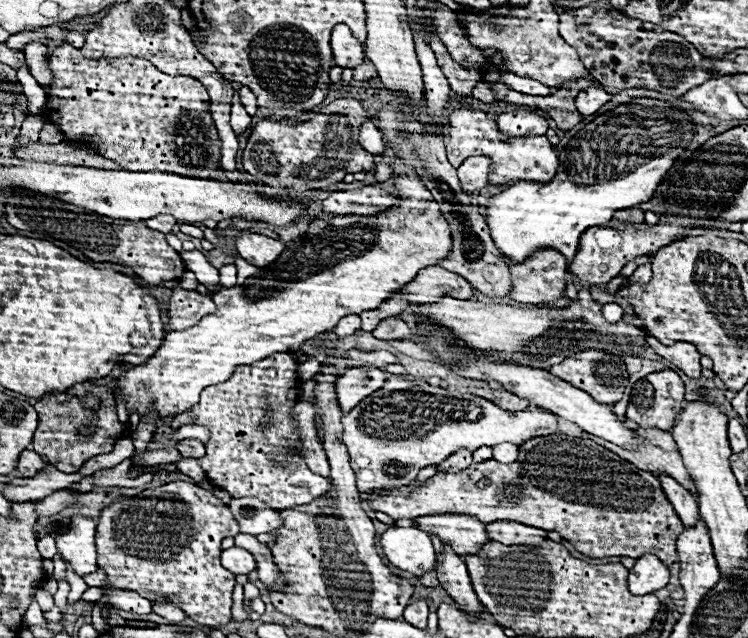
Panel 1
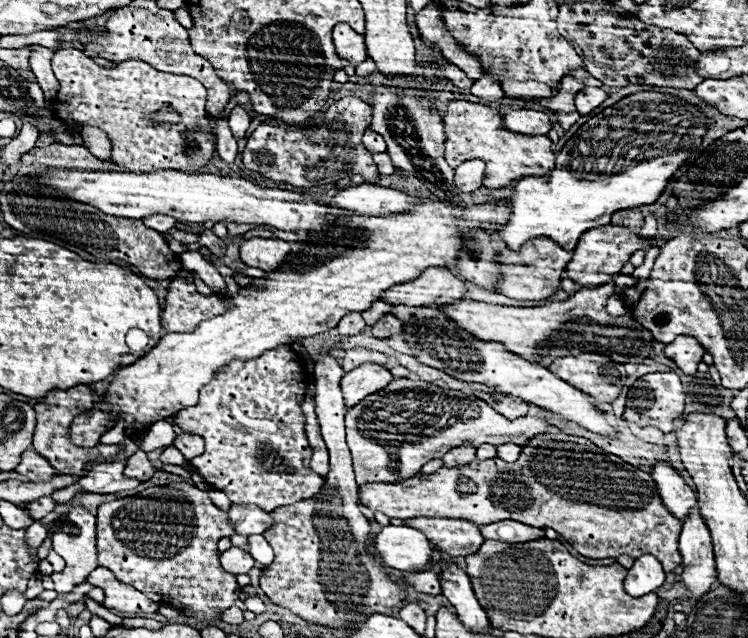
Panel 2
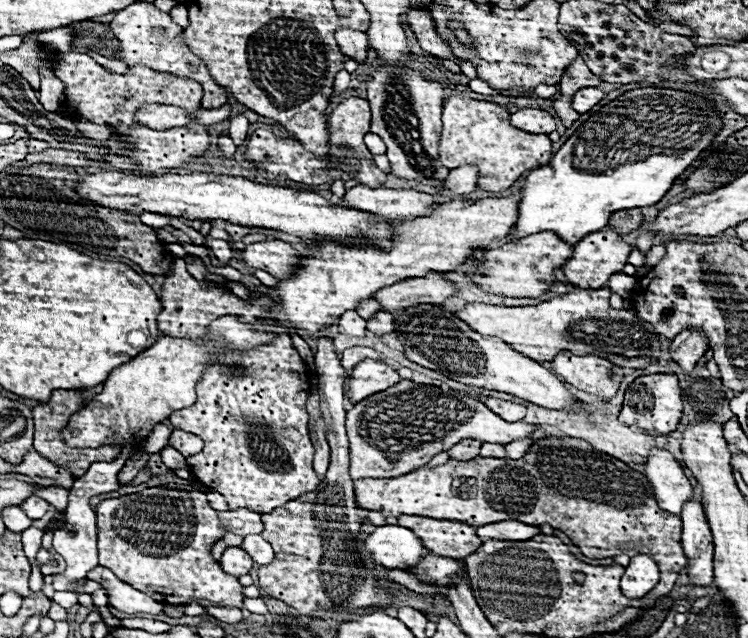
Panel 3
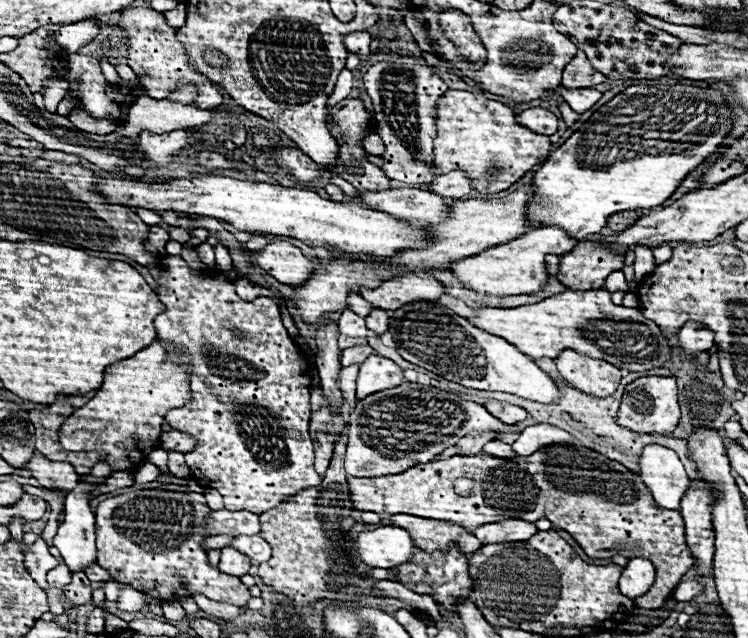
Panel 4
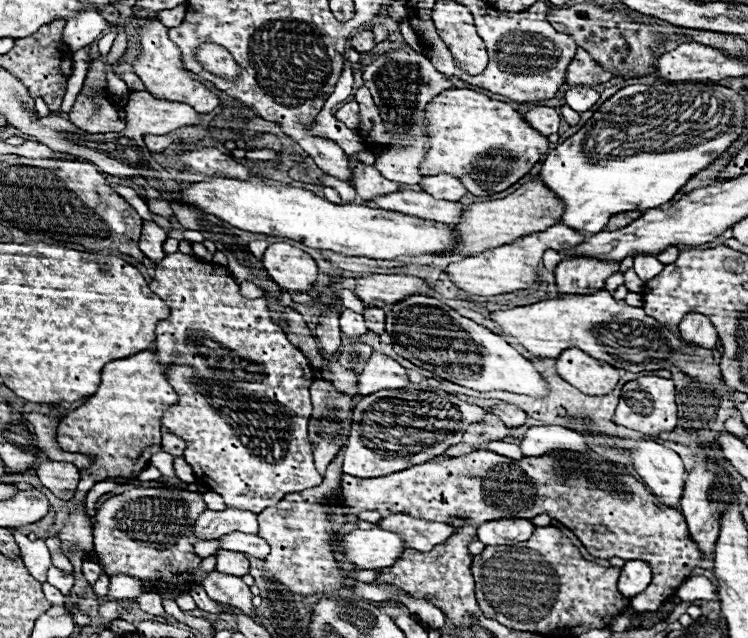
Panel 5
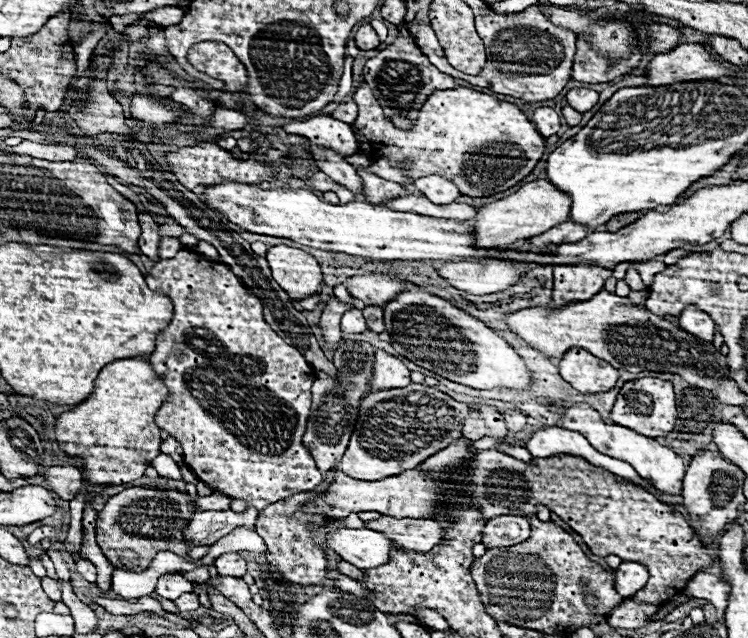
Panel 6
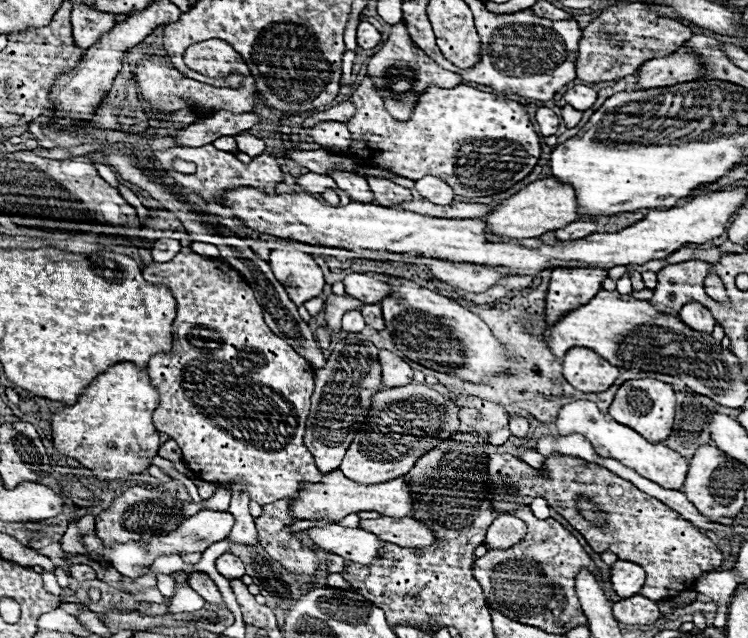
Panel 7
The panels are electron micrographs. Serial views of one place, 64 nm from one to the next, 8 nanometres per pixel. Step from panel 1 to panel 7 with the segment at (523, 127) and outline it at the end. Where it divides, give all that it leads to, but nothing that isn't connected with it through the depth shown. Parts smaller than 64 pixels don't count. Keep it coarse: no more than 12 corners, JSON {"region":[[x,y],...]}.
{"region":[[538,108],[536,120],[542,136],[558,130],[558,116],[550,108]]}

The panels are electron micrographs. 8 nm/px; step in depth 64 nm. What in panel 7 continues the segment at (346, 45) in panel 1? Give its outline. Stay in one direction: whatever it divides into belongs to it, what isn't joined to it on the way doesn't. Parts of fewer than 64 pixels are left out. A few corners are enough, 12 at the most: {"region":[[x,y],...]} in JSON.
{"region":[[370,22],[358,26],[358,46],[374,48],[380,32]]}

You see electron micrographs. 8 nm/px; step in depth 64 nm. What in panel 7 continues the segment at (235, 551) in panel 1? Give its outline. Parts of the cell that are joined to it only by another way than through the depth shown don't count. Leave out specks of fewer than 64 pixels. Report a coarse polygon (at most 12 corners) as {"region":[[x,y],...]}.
{"region":[[228,554],[216,560],[216,568],[228,580],[244,576],[244,564]]}

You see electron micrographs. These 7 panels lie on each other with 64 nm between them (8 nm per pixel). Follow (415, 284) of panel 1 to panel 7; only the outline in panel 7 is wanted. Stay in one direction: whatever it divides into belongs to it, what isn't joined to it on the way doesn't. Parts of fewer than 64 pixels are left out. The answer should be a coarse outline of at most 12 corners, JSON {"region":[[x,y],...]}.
{"region":[[352,272],[342,282],[346,294],[364,304],[378,304],[388,284]]}

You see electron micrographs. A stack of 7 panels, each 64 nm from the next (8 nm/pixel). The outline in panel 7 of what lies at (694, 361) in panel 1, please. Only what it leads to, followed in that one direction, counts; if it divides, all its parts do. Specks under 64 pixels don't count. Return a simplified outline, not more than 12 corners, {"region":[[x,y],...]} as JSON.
{"region":[[694,300],[678,316],[698,332],[712,332],[716,320]]}

